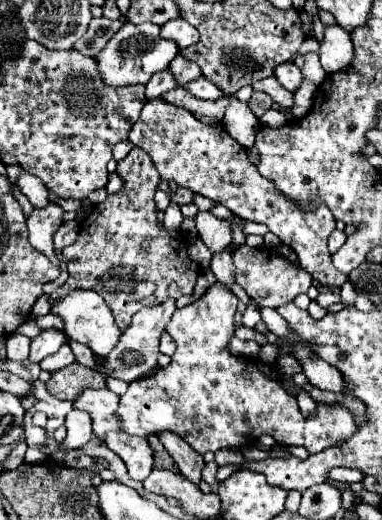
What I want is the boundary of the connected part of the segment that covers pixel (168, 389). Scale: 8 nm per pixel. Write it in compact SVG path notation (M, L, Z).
M213 283L201 299L177 309L167 329L177 343L177 351L167 367L157 369L151 377L129 383L117 409L123 431L141 437L173 431L201 455L233 447L237 439L247 441L261 435L271 435L283 445L301 445L309 453L319 453L355 435L359 425L347 407L315 403L315 413L303 415L297 397L279 379L261 373L263 361L237 357L229 351L229 341L235 333L237 301L231 289Z

